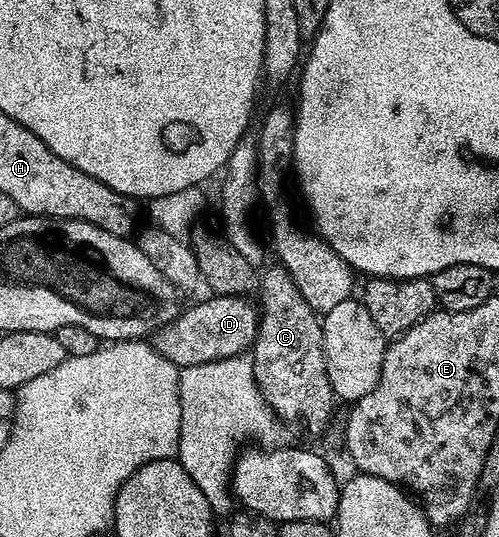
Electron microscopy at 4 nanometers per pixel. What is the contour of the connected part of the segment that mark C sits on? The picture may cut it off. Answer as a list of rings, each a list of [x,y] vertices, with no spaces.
[[[280,265],[272,266],[266,266],[259,279],[261,303],[257,339],[251,348],[253,372],[265,400],[278,419],[286,424],[298,423],[317,435],[328,425],[335,404],[323,353],[322,316],[303,301],[303,293],[299,293],[287,269]]]

